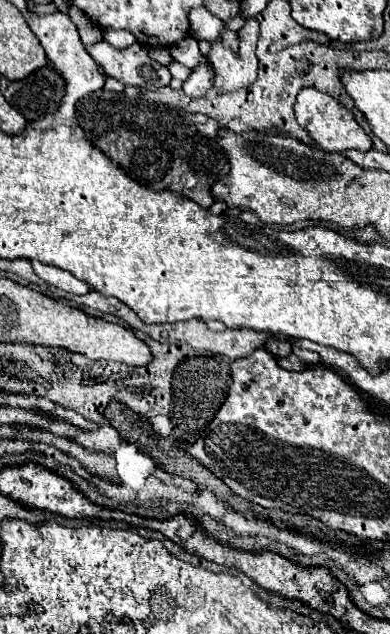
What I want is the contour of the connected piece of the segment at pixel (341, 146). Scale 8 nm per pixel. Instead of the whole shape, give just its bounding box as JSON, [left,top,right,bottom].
[295,87,373,153]

